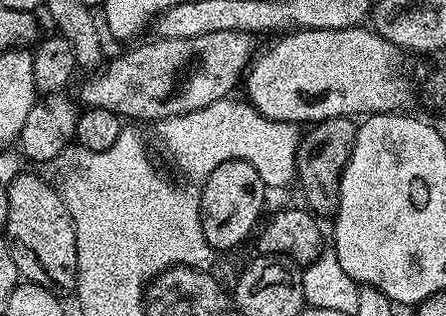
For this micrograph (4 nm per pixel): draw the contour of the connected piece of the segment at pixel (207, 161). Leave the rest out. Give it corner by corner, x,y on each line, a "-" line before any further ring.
223,99
200,111
182,113
161,122
160,129
166,132
166,145
174,152
178,169
190,181
201,183
220,163
247,161
256,167
260,179
274,191
282,191
296,177
300,129
292,121
273,121
254,108
249,100

